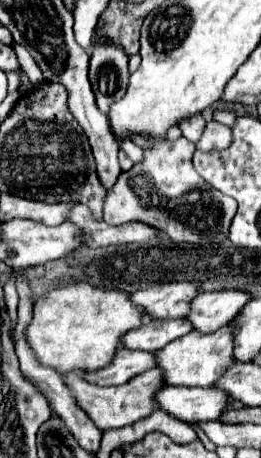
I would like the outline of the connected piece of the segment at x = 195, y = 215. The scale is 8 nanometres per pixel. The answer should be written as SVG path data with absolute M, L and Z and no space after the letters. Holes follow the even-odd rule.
M145 134L149 148L143 150L143 160L133 164L131 170L121 172L117 182L107 190L105 204L103 204L103 220L107 224L125 224L131 220L145 220L145 224L151 224L165 232L171 240L175 242L193 242L193 244L219 244L227 238L229 224L237 212L235 200L229 196L221 194L219 190L211 188L193 168L193 152L195 144L189 142L187 138L177 138L177 140L167 140L167 138L155 138L151 134ZM185 196L185 204L171 204L179 202L179 198Z

